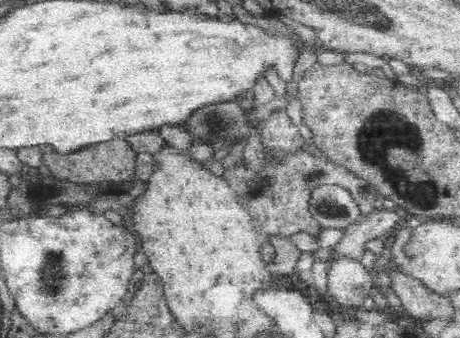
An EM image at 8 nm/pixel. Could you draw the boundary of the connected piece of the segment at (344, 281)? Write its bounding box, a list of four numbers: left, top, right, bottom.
[327,255,376,312]

